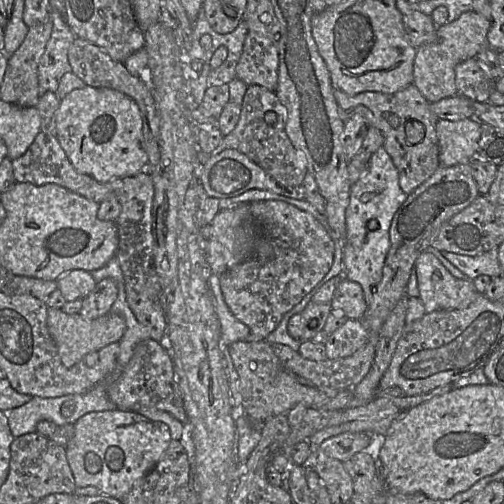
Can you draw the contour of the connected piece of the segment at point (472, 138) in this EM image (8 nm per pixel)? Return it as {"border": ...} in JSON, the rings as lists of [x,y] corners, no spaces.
{"border":[[[474,118],[439,120],[436,123],[439,165],[470,163],[477,156],[481,123]]]}

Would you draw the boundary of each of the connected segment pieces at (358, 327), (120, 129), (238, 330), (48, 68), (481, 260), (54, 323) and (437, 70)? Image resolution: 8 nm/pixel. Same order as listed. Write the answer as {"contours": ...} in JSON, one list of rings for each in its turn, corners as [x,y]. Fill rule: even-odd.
{"contours":[[[[359,320],[346,322],[332,334],[328,335],[325,349],[329,360],[352,356],[367,341],[367,331]]],[[[86,85],[67,94],[55,113],[55,137],[76,171],[101,183],[134,176],[148,167],[139,107],[117,90]]],[[[212,273],[209,284],[215,298],[215,309],[220,322],[220,336],[223,346],[244,341],[250,335],[250,329],[236,319],[225,302],[221,286],[220,276]]],[[[51,11],[52,35],[38,66],[40,96],[47,91],[56,93],[61,78],[72,72],[68,52],[77,38],[66,18],[58,11]]],[[[498,247],[474,256],[460,255],[446,251],[442,251],[441,255],[470,280],[474,280],[480,275],[487,275],[491,278],[501,276]]],[[[48,308],[47,327],[57,346],[62,364],[71,368],[88,353],[119,342],[126,330],[126,322],[123,317],[113,313],[96,319],[86,319],[80,314],[66,314],[62,309]]],[[[473,10],[463,13],[453,22],[437,27],[436,39],[416,49],[413,66],[413,84],[429,102],[458,94],[455,84],[455,67],[489,48],[488,31],[491,21]]]]}

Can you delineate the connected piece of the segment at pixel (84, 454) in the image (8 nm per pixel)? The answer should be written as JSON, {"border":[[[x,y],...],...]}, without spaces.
{"border":[[[107,410],[79,418],[65,449],[76,487],[94,486],[102,494],[122,501],[134,483],[153,469],[171,440],[165,423],[134,411]]]}

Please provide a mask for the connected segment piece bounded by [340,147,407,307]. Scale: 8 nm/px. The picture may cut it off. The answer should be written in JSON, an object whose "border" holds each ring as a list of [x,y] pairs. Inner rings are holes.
{"border":[[[383,147],[371,156],[365,173],[351,185],[350,202],[346,208],[346,242],[343,248],[342,279],[357,282],[364,294],[367,307],[383,276],[383,267],[390,249],[389,229],[394,214],[406,200],[407,195],[399,185],[399,174],[391,157]],[[369,220],[378,221],[374,230],[367,228]]]}

